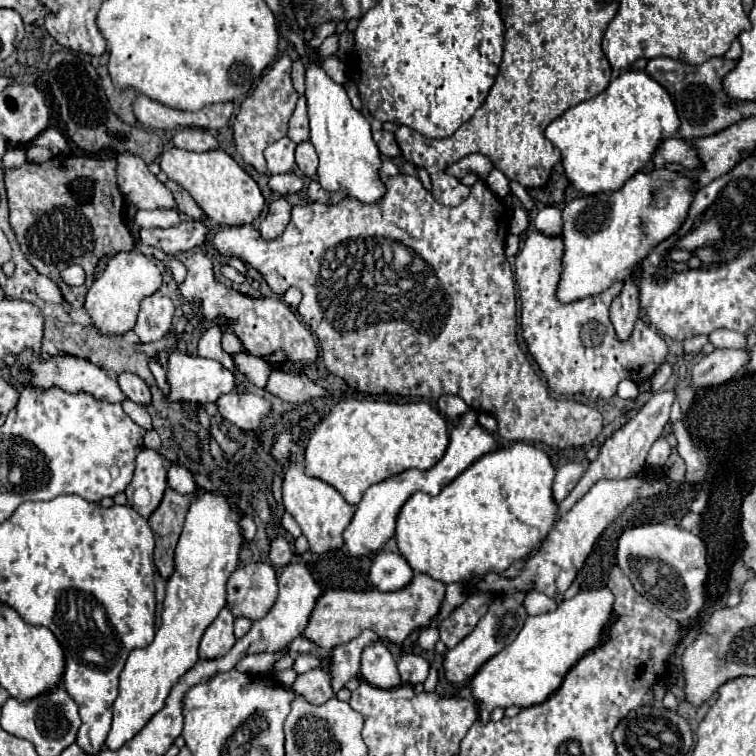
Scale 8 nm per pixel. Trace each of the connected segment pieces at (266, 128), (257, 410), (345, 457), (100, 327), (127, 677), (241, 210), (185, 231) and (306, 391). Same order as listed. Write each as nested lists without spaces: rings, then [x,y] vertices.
[[[283,55],[263,73],[255,91],[241,103],[233,123],[233,139],[239,155],[247,165],[257,169],[259,173],[267,173],[263,151],[267,145],[287,135],[287,123],[295,105],[297,105],[297,91],[293,89],[291,83],[291,59]]]
[[[231,391],[217,399],[217,411],[235,427],[249,431],[261,425],[261,419],[271,411],[271,405],[259,395]]]
[[[349,397],[339,401],[331,413],[321,421],[321,425],[311,433],[305,447],[305,473],[309,477],[317,477],[329,485],[333,485],[347,503],[357,505],[363,493],[393,475],[399,475],[407,469],[431,469],[445,453],[449,445],[449,433],[445,419],[439,415],[435,407],[423,401],[415,403],[399,403],[399,401],[383,401],[373,397]]]
[[[129,251],[117,253],[105,267],[105,271],[93,281],[85,295],[85,309],[93,321],[93,327],[105,335],[125,335],[135,327],[141,299],[153,295],[161,287],[161,269],[155,261],[143,253]]]
[[[197,485],[195,499],[189,505],[185,525],[179,537],[179,543],[175,547],[175,571],[167,579],[167,595],[163,601],[163,613],[161,613],[161,627],[155,633],[155,639],[149,647],[145,649],[133,649],[127,657],[127,663],[121,671],[121,681],[119,681],[119,697],[113,703],[113,723],[111,731],[107,735],[107,745],[111,749],[119,749],[125,745],[129,739],[133,739],[145,725],[147,721],[165,705],[165,699],[171,691],[171,687],[179,681],[183,673],[187,673],[197,661],[197,649],[199,641],[205,633],[205,629],[213,623],[213,619],[219,615],[219,611],[225,607],[225,585],[231,573],[239,565],[239,551],[247,545],[243,537],[243,529],[239,527],[239,521],[243,519],[243,513],[237,505],[239,493],[235,491],[233,495],[225,493],[213,493]]]
[[[169,147],[161,153],[161,171],[165,171],[169,179],[177,181],[205,211],[205,215],[221,227],[253,223],[265,207],[265,199],[259,191],[259,185],[223,149],[191,153],[177,147]]]
[[[181,221],[167,229],[141,229],[141,243],[161,249],[167,255],[177,255],[197,245],[203,245],[207,237],[207,227],[201,221]]]
[[[281,369],[271,371],[267,391],[287,403],[305,403],[309,399],[329,397],[329,391],[323,389],[319,383],[313,383],[305,373],[289,375]]]

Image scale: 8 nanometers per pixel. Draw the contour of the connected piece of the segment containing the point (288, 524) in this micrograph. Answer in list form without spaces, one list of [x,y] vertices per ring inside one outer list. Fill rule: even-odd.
[[[287,512],[282,516],[281,525],[293,538],[298,538],[302,534],[295,519],[293,519],[292,515],[289,515]]]

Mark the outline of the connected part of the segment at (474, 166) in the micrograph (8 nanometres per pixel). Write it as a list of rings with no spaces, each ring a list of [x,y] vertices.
[[[477,153],[463,157],[461,163],[467,163],[467,171],[471,171],[471,173],[479,173],[481,179],[485,179],[487,173],[493,169],[491,163],[489,163],[489,159],[483,157],[483,155],[477,155]]]

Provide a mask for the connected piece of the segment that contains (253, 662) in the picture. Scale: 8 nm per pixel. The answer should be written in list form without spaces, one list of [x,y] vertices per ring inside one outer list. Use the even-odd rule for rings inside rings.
[[[257,653],[257,655],[247,655],[245,659],[241,659],[235,669],[241,673],[269,673],[273,671],[274,663],[281,658],[281,653]]]

